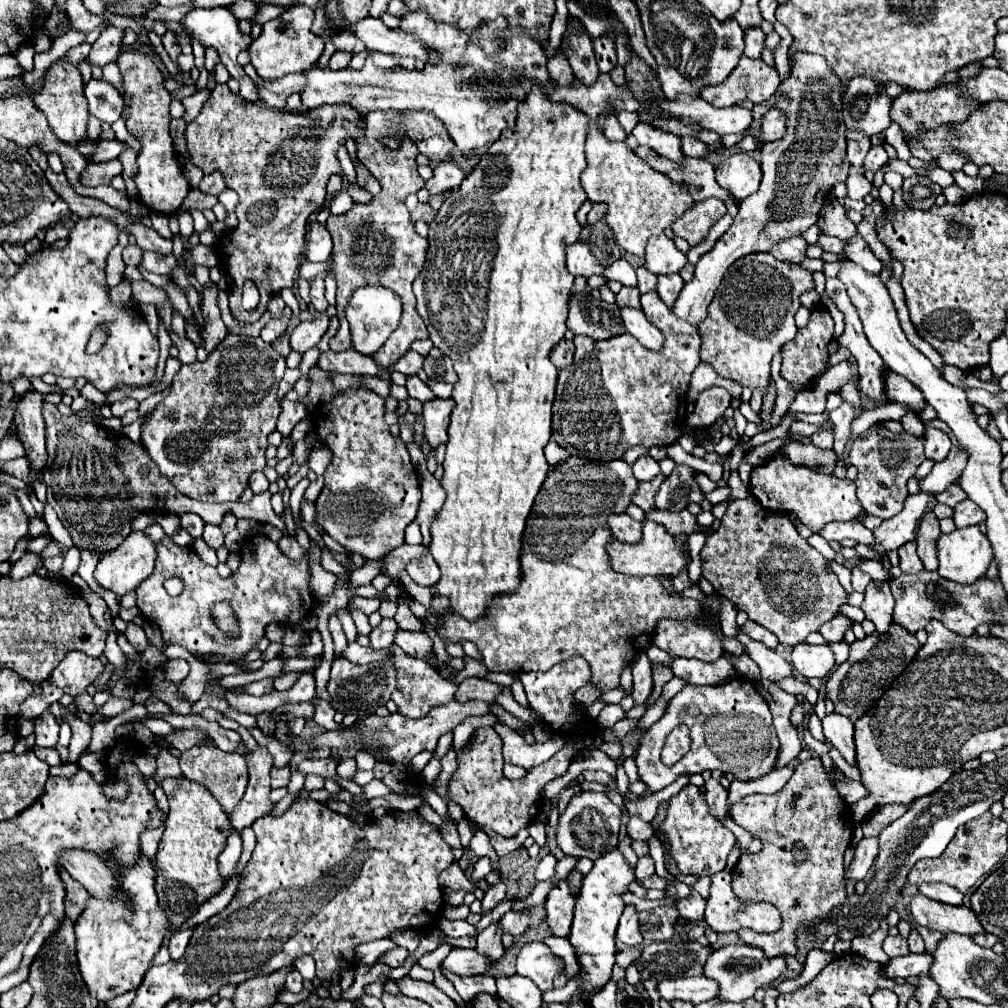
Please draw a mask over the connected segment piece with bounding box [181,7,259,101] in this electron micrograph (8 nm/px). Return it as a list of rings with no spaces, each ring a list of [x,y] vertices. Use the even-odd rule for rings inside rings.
[[[215,7],[215,9],[191,9],[183,19],[181,19],[181,25],[185,29],[189,29],[193,33],[193,37],[203,45],[203,47],[215,47],[221,55],[221,63],[227,67],[227,71],[231,73],[231,77],[235,77],[239,83],[241,83],[241,95],[249,101],[259,101],[257,99],[257,91],[255,91],[255,85],[253,81],[243,73],[243,67],[237,63],[237,53],[247,49],[251,45],[251,37],[249,35],[243,35],[237,27],[237,19],[225,9],[225,7]]]

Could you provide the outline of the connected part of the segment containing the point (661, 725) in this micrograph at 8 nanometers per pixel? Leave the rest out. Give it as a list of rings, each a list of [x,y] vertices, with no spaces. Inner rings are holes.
[[[731,679],[723,685],[685,685],[667,705],[663,717],[654,723],[641,739],[641,747],[635,755],[639,777],[651,791],[659,791],[671,785],[681,775],[703,773],[721,769],[735,779],[747,781],[769,773],[777,759],[779,741],[771,723],[771,711],[767,701],[749,679]],[[685,723],[691,731],[691,751],[673,767],[661,763],[659,753],[663,749],[667,733],[675,725]]]

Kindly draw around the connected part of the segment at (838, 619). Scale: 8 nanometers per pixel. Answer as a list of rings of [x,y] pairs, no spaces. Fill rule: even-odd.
[[[835,615],[829,623],[823,623],[821,625],[821,635],[825,637],[825,641],[827,643],[839,643],[839,641],[843,641],[843,635],[845,635],[845,631],[849,629],[853,625],[853,621],[849,619],[849,617],[845,617],[845,615]]]

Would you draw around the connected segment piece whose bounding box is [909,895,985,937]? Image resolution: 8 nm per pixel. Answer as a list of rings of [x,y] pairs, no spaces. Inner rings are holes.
[[[915,895],[911,899],[911,915],[919,925],[925,925],[929,929],[941,931],[941,933],[959,933],[959,935],[985,935],[985,929],[981,927],[977,915],[971,907],[959,905],[945,905],[931,899],[925,899],[923,895]]]

